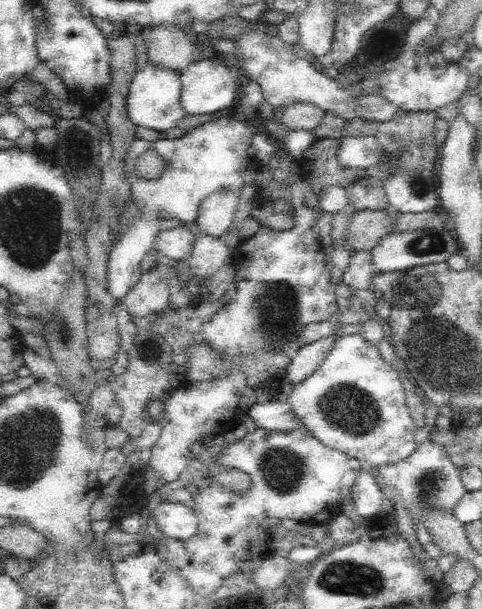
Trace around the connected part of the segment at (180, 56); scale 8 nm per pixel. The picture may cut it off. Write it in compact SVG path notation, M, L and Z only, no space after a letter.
M168 24L148 26L140 31L148 48L148 62L181 73L193 63L196 54L192 35Z

